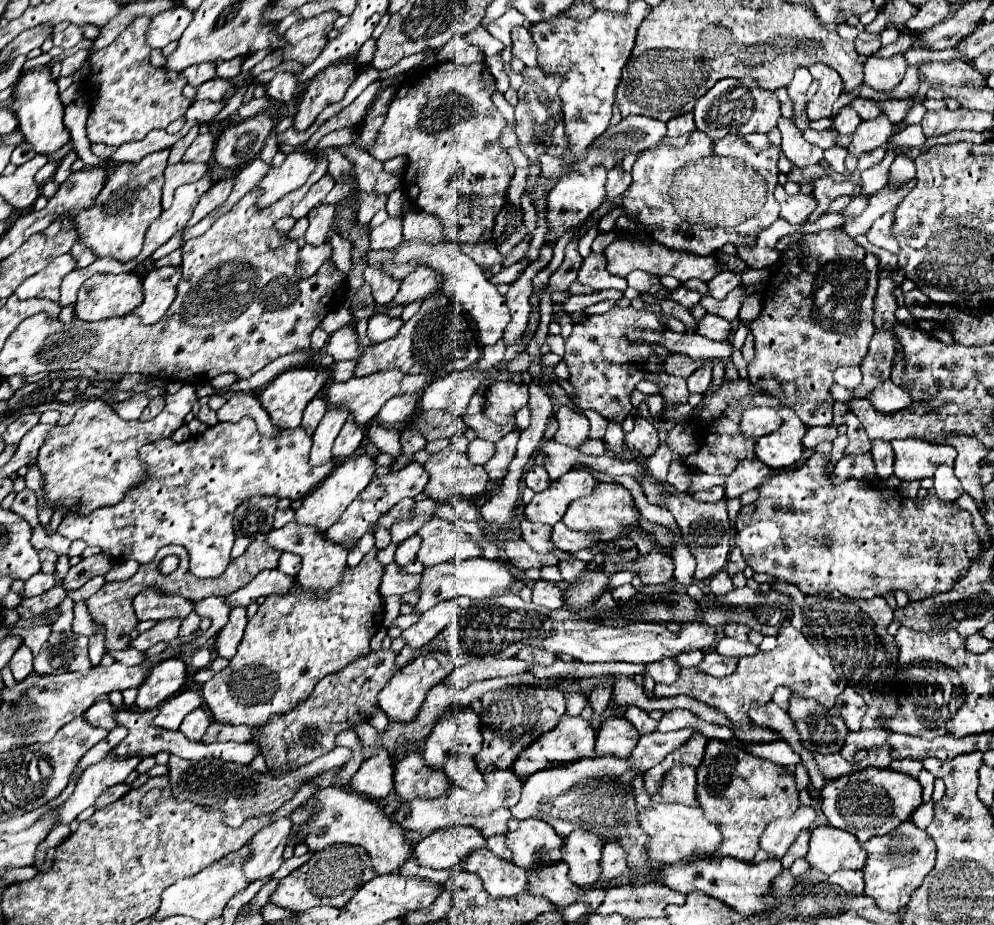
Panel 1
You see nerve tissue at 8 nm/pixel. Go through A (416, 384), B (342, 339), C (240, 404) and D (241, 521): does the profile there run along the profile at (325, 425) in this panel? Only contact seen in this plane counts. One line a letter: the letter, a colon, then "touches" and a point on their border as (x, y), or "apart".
A: touches (342, 407)
B: apart
C: apart
D: apart

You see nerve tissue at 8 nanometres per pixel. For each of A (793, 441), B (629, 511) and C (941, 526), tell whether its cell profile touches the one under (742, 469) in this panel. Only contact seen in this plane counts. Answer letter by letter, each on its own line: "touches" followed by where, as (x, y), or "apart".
A: touches (765, 463)
B: apart
C: touches (766, 480)

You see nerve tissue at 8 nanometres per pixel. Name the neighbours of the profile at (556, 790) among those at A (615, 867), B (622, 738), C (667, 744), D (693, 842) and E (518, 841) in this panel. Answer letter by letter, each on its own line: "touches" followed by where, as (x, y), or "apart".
A: touches (624, 851)
B: touches (612, 755)
C: touches (631, 767)
D: touches (644, 833)
E: touches (542, 821)

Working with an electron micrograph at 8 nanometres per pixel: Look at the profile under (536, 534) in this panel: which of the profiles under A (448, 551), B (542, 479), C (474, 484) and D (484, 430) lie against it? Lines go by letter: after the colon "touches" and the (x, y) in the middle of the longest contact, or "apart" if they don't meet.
A: apart
B: apart
C: apart
D: apart

